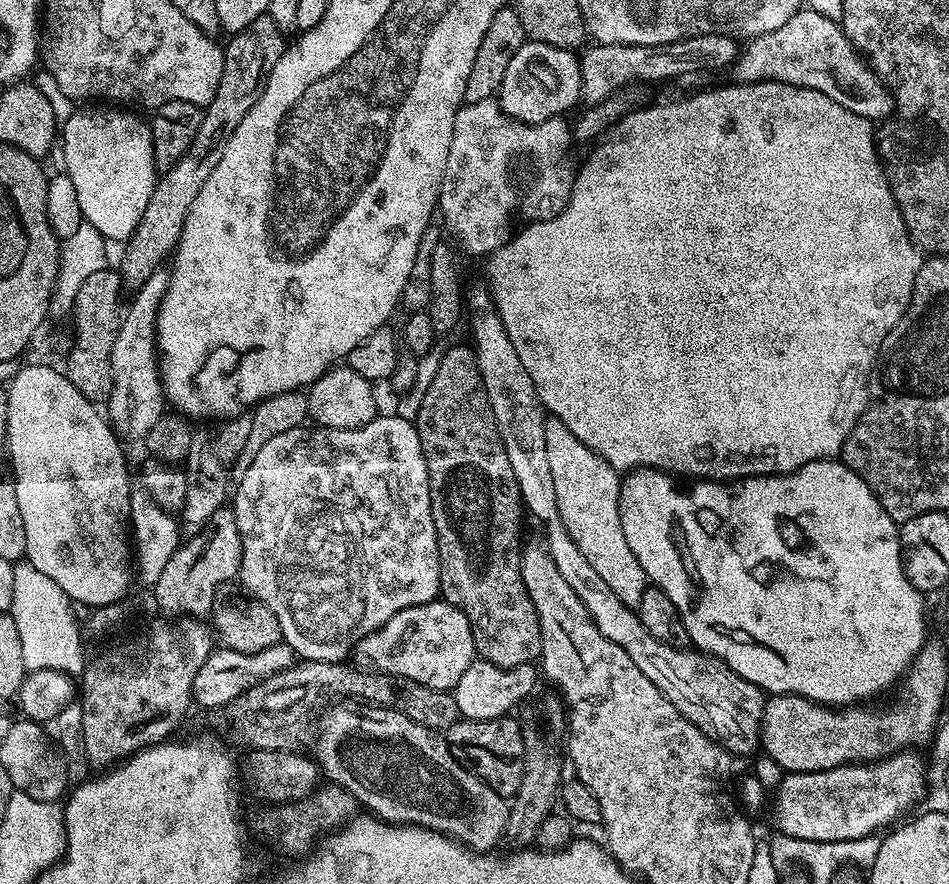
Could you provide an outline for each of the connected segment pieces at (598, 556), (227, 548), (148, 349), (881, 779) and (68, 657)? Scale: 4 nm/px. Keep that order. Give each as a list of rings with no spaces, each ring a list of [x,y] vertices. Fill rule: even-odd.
[[[557,416],[545,417],[543,430],[551,477],[554,478],[555,497],[558,498],[558,511],[566,530],[582,554],[586,554],[586,562],[594,566],[594,574],[598,574],[598,578],[602,578],[602,582],[614,590],[616,597],[627,608],[635,609],[636,603],[649,588],[650,581],[638,558],[634,558],[634,550],[630,550],[626,543],[626,534],[622,534],[621,473],[594,454],[590,446],[578,442],[578,438],[570,434],[566,424]]]
[[[223,506],[197,533],[189,535],[177,548],[170,562],[166,562],[166,570],[162,570],[162,578],[158,578],[154,586],[156,604],[164,611],[161,613],[172,618],[207,617],[212,611],[218,589],[231,585],[231,580],[235,581],[239,577],[241,562],[242,538],[236,515],[231,507]]]
[[[158,270],[146,278],[141,288],[135,289],[132,301],[127,301],[120,317],[118,335],[114,337],[114,350],[110,350],[110,370],[114,374],[114,386],[110,390],[110,398],[106,401],[106,419],[112,425],[116,435],[125,441],[143,441],[144,436],[153,428],[154,422],[166,414],[164,388],[160,385],[160,362],[156,350],[156,315],[160,309],[162,298],[168,289],[169,273]]]
[[[896,750],[871,762],[843,764],[817,772],[789,772],[781,775],[780,785],[776,788],[776,801],[772,804],[772,816],[776,819],[775,831],[790,835],[791,838],[818,842],[842,842],[843,839],[858,839],[883,833],[905,814],[911,813],[911,808],[923,798],[924,791],[928,788],[928,768],[916,752],[919,751]]]
[[[20,562],[12,569],[14,594],[10,615],[18,630],[18,642],[22,642],[22,662],[28,672],[52,670],[67,674],[83,673],[86,667],[84,644],[80,641],[80,624],[76,621],[77,609],[71,600],[54,582],[46,578],[42,570],[33,564]]]

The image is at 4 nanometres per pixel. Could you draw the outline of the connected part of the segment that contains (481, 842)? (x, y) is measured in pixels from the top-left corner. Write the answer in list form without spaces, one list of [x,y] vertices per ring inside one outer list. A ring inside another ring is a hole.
[[[363,706],[364,708],[336,708],[332,716],[324,720],[324,729],[316,736],[314,759],[321,773],[331,783],[344,788],[356,799],[357,805],[364,804],[371,815],[389,824],[417,824],[440,832],[451,840],[464,844],[473,852],[491,853],[508,830],[509,801],[498,795],[486,782],[472,772],[467,772],[450,754],[448,743],[439,731],[422,726],[406,714],[393,708]]]

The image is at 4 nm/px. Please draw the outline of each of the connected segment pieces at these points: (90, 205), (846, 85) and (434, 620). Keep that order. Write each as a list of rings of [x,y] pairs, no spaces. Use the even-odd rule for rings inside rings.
[[[80,106],[72,111],[70,118],[62,124],[62,144],[64,140],[63,171],[74,182],[78,194],[78,206],[82,206],[84,219],[94,230],[104,236],[105,241],[126,242],[134,234],[142,214],[146,214],[146,202],[154,194],[158,179],[158,169],[154,162],[154,142],[152,129],[132,113],[132,110],[115,112],[112,106]]]
[[[808,6],[790,18],[790,22],[770,30],[770,34],[751,37],[743,45],[734,61],[735,79],[742,84],[756,84],[760,80],[776,80],[779,84],[793,84],[799,88],[818,90],[838,106],[862,118],[879,122],[894,112],[892,91],[860,55],[839,23]]]
[[[437,598],[422,606],[407,607],[378,630],[363,636],[351,654],[353,665],[361,671],[389,673],[410,678],[431,689],[453,691],[476,660],[473,631],[460,608]]]

